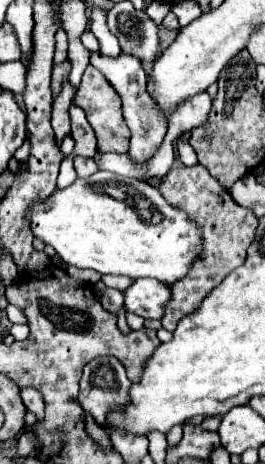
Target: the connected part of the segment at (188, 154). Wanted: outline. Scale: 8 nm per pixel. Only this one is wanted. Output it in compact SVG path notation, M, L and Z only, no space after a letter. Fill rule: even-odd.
M187 135L183 141L179 141L179 143L177 143L177 151L179 151L179 159L181 159L181 163L183 163L183 165L193 167L193 165L197 163L197 155L195 155L193 147L189 145L189 135Z

